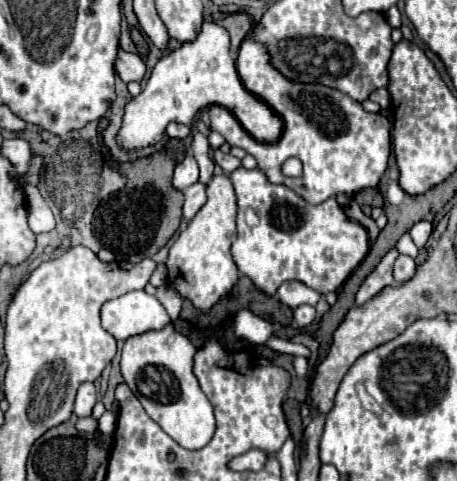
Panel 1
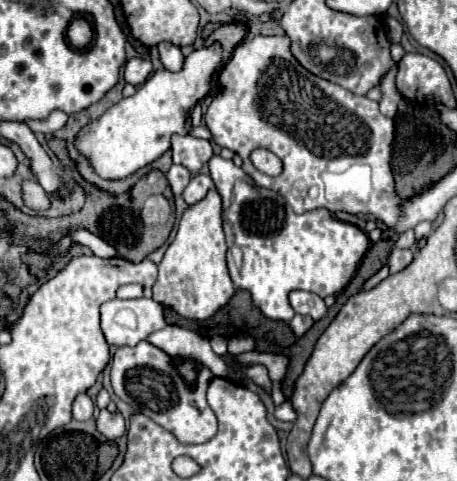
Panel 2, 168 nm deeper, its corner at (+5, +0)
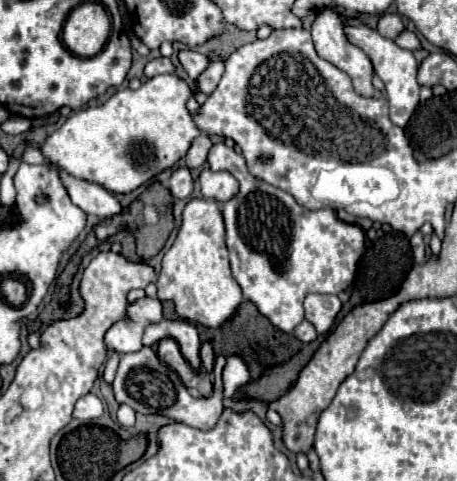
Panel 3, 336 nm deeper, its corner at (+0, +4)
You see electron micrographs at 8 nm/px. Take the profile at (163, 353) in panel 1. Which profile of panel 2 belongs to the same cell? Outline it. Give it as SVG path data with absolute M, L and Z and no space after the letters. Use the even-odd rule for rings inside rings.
M140 341L136 347L120 347L112 359L112 387L114 393L128 403L136 413L142 413L176 435L182 443L206 443L216 435L216 415L206 401L206 389L212 381L208 367L200 367L196 387L190 389L182 375L176 371L172 357L148 341Z

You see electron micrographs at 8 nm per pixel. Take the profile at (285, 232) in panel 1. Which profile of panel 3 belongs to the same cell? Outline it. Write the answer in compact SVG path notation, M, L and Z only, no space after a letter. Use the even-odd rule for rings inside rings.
M215 143L215 145L211 147L209 157L207 157L207 163L209 163L209 167L211 167L213 171L229 171L229 173L239 181L239 191L237 191L237 195L235 195L233 199L229 199L229 201L223 203L223 219L225 219L225 229L227 229L227 247L229 247L229 253L231 253L231 255L229 255L229 257L231 257L231 271L235 269L235 275L233 275L233 277L235 277L235 281L239 283L239 287L243 289L245 299L253 301L253 303L257 305L259 313L265 315L277 329L281 329L281 331L285 331L285 333L291 333L291 331L303 321L303 311L299 311L299 305L303 303L303 297L305 297L305 295L309 295L309 293L333 293L333 295L337 295L337 293L345 291L354 283L358 263L365 252L365 231L363 231L361 227L341 221L331 207L323 207L323 209L317 209L317 211L307 211L305 207L297 205L297 201L295 201L287 191L283 191L283 189L279 189L279 187L273 187L273 185L269 185L269 183L265 183L265 181L253 177L253 175L247 171L247 167L245 167L243 155L237 155L237 153L235 153L233 149L229 149L225 143Z

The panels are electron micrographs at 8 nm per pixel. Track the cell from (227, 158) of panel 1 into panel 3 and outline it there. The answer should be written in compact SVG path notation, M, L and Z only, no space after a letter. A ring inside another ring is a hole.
M201 133L197 139L193 139L193 143L191 143L191 147L189 147L187 155L185 155L185 163L187 163L187 167L193 169L193 167L201 167L201 165L205 165L205 161L207 161L207 153L209 153L211 145L213 145L213 143L211 143L211 139L209 139L205 133Z

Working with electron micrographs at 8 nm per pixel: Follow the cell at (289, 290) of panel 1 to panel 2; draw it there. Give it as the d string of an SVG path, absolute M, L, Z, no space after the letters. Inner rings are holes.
M292 291L290 305L294 307L296 313L310 315L314 321L322 319L326 315L326 311L328 311L324 299L314 295L314 293L308 293L308 291Z

